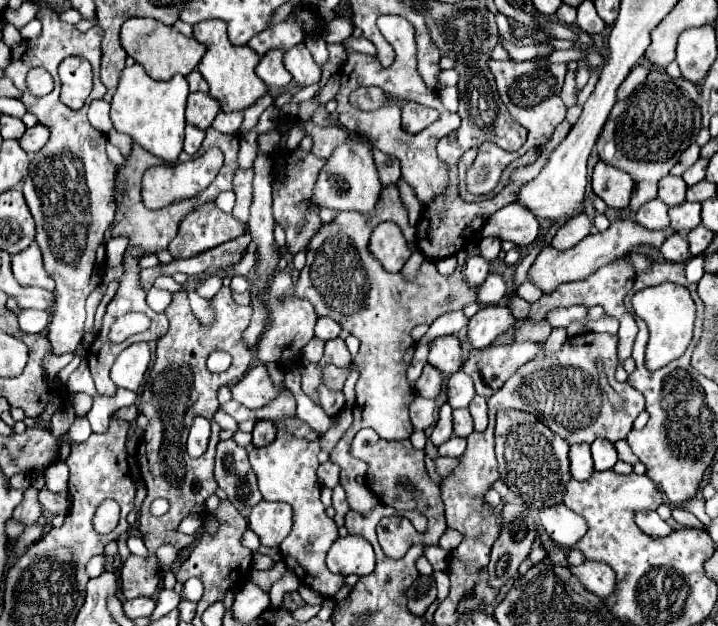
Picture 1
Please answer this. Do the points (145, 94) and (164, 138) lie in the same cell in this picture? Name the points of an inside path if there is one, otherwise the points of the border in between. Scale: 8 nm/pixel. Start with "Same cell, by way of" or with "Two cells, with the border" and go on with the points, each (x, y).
Same cell, by way of (148, 116)

